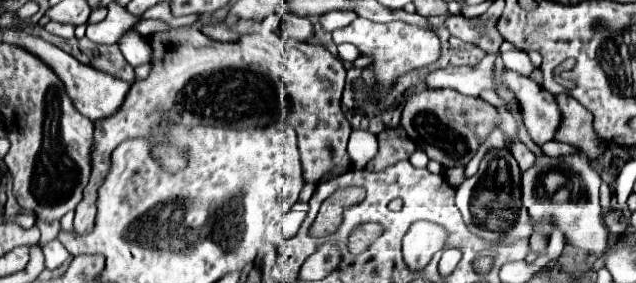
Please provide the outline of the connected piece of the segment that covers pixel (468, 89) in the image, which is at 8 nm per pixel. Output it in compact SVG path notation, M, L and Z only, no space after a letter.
M485 55L475 67L445 67L427 77L431 89L457 89L465 95L479 95L485 89L495 91L495 55Z

